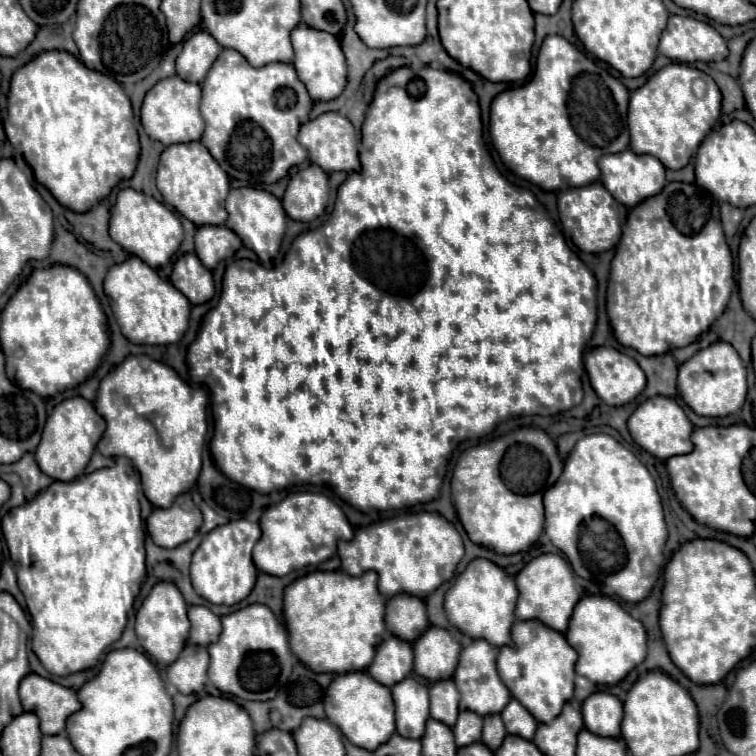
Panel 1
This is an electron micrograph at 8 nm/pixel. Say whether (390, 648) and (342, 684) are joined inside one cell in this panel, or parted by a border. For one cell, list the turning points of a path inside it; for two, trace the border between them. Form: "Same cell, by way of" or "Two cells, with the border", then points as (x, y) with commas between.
Two cells, with the border (366, 671), (373, 679), (375, 679), (377, 683), (382, 683), (385, 687), (391, 688)

